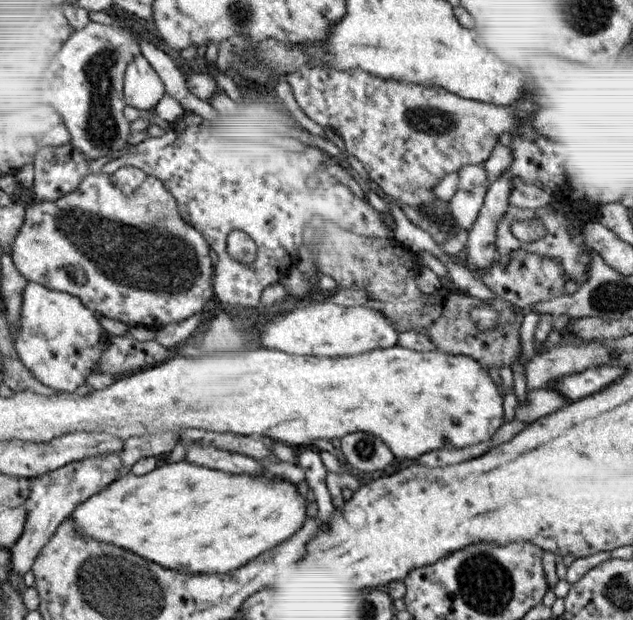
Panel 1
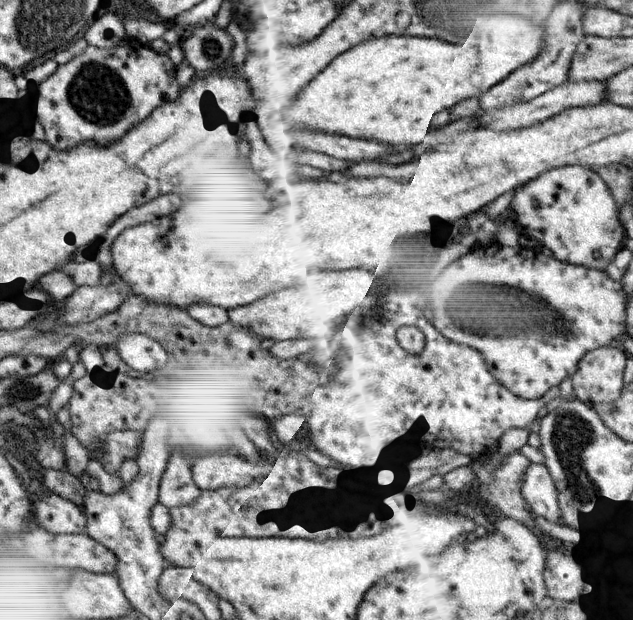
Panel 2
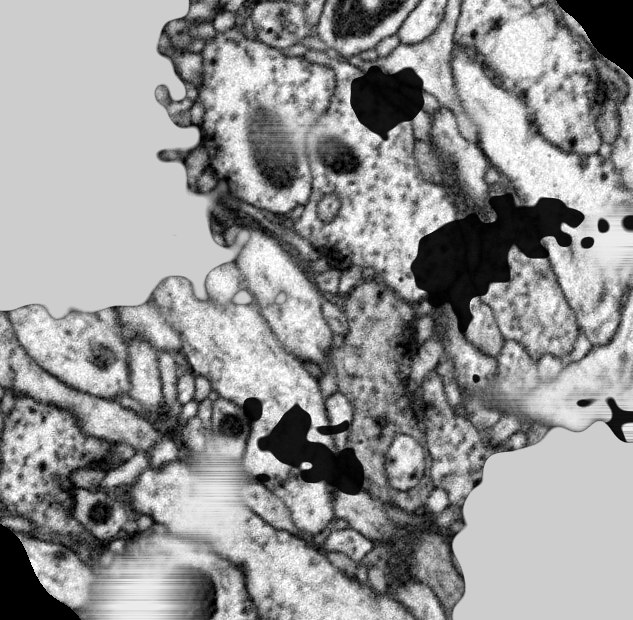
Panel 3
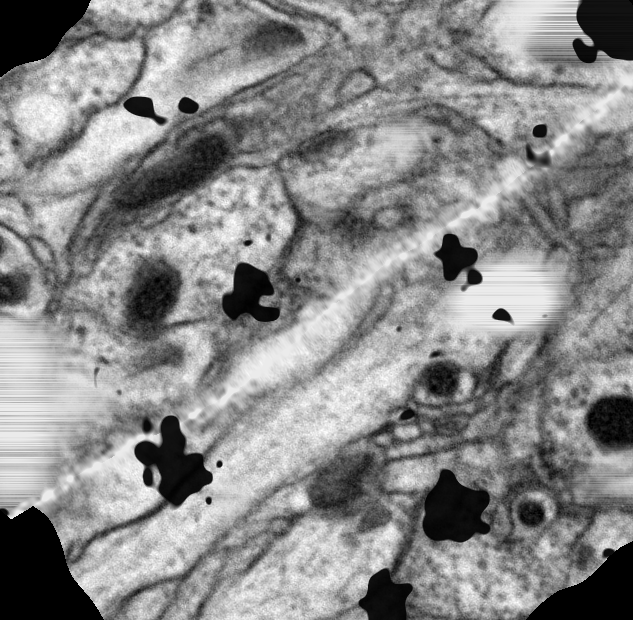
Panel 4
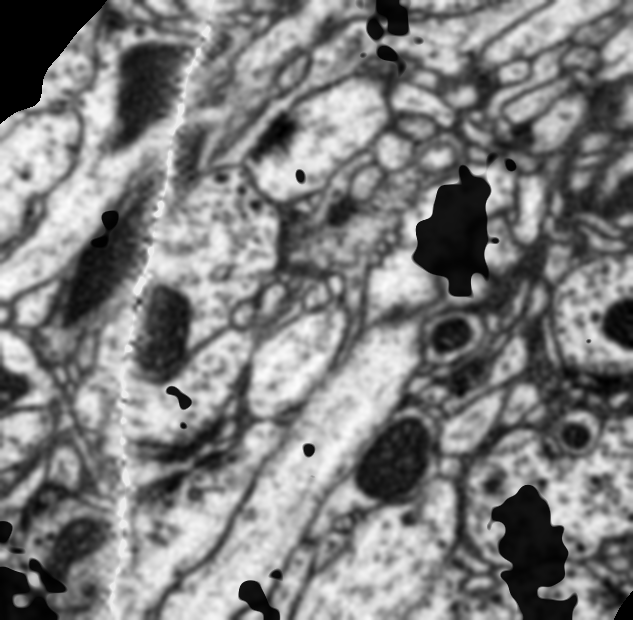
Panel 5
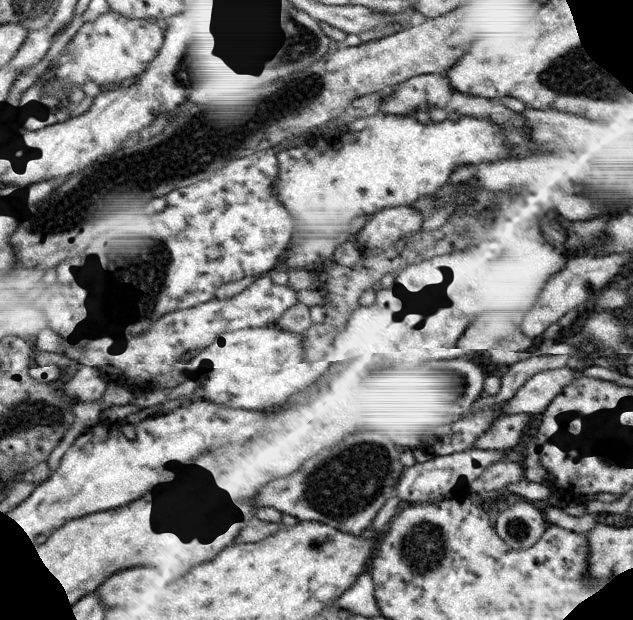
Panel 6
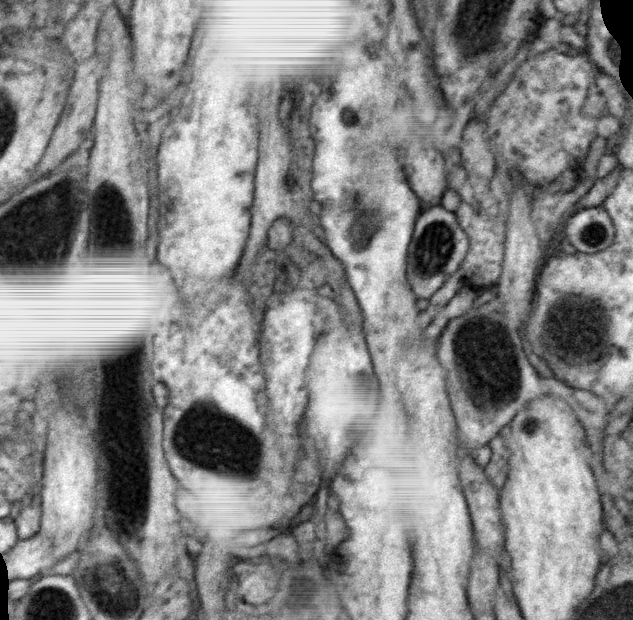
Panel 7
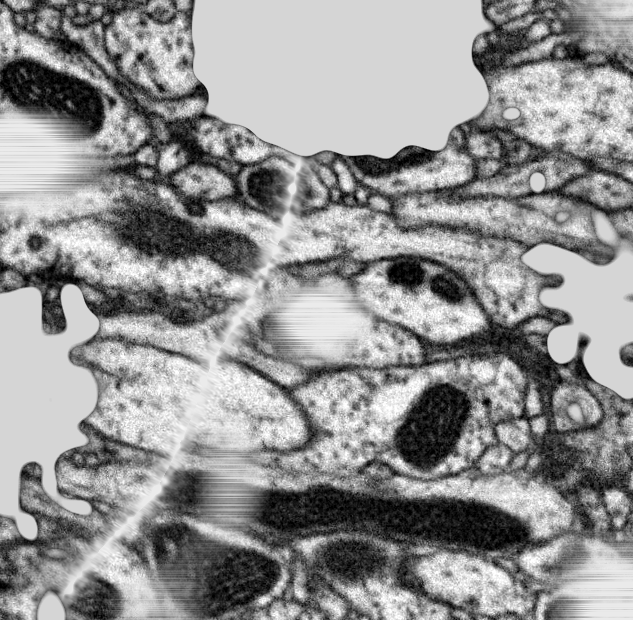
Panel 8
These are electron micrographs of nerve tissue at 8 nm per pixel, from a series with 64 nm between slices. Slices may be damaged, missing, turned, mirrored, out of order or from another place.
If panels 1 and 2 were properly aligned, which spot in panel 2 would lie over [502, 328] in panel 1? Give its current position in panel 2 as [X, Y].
[124, 346]

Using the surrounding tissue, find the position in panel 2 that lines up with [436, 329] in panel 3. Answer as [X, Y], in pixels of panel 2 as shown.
[246, 434]

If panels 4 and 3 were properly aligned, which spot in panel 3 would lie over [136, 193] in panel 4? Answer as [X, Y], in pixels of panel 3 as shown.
[443, 140]

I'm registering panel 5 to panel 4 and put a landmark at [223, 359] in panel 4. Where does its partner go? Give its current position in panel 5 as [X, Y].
[249, 367]

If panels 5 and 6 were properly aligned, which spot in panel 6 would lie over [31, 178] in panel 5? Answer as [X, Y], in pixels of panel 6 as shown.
[94, 71]

